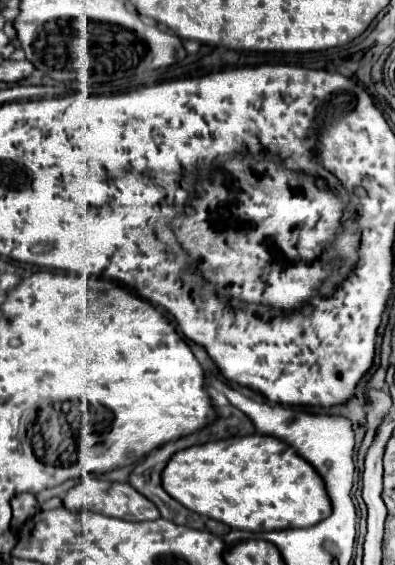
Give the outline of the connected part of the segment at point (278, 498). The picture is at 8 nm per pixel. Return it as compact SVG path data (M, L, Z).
M262 434L180 450L166 464L162 484L174 500L192 512L248 532L308 528L332 512L326 484L314 466L286 442Z

